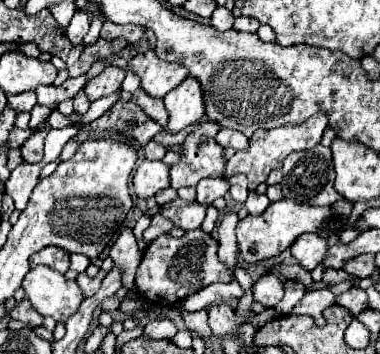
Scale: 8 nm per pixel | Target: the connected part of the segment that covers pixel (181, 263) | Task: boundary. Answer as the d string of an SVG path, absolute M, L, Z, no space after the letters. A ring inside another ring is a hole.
M202 229L188 231L186 235L182 235L178 239L174 239L170 235L160 235L146 247L142 261L138 265L138 271L136 271L138 295L142 299L146 299L148 303L172 305L172 303L184 301L186 297L190 297L190 293L196 293L198 289L202 289L202 285L210 285L220 279L230 281L232 275L218 261L216 251L218 251L216 239L208 233L204 233Z

